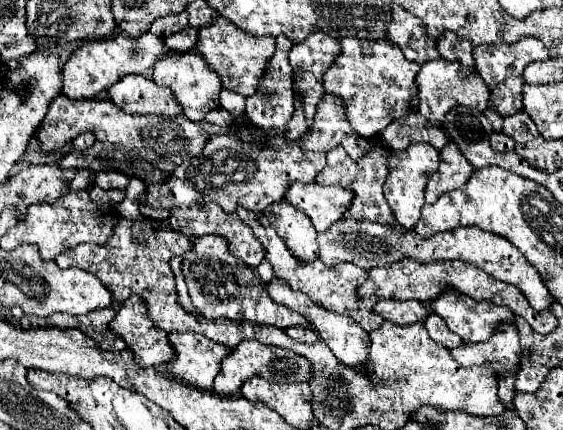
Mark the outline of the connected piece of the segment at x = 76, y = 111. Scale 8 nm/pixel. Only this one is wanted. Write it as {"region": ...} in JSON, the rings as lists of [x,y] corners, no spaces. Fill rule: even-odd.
{"region":[[[58,95],[44,117],[44,123],[38,127],[34,137],[38,139],[44,153],[52,153],[62,149],[66,143],[70,143],[80,133],[94,133],[98,141],[108,143],[120,143],[128,149],[140,151],[140,155],[146,155],[148,161],[152,161],[158,169],[170,173],[176,167],[176,155],[180,159],[192,159],[198,157],[204,149],[204,143],[208,141],[206,133],[202,131],[200,123],[190,121],[186,115],[166,117],[166,115],[130,115],[116,107],[110,99],[82,99],[72,101],[66,95]]]}

